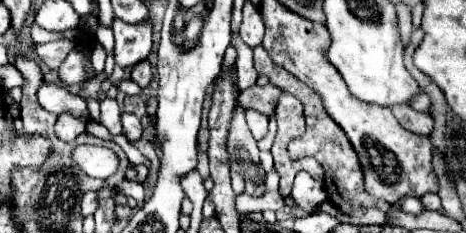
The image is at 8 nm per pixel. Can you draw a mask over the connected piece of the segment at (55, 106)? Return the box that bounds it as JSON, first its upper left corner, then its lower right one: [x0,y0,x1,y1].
[37,83,91,121]

